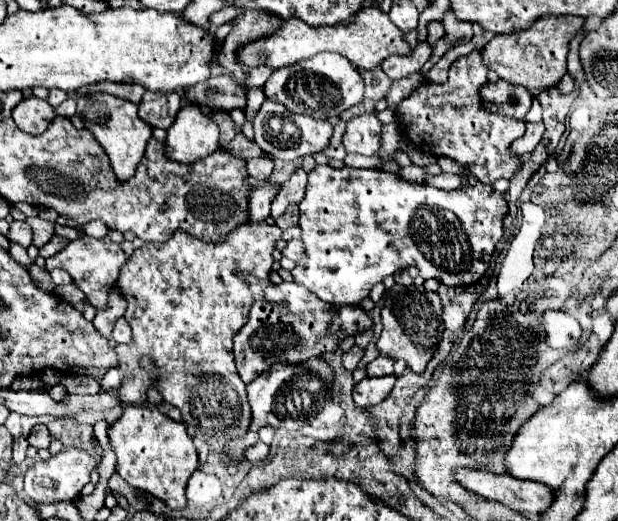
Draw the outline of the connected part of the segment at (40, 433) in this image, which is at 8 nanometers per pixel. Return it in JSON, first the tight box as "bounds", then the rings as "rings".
{"bounds":[27,425,51,449],"rings":[[[35,425],[31,429],[31,435],[27,437],[29,445],[33,445],[35,449],[47,449],[49,443],[51,443],[51,437],[49,437],[49,431],[45,425]]]}

